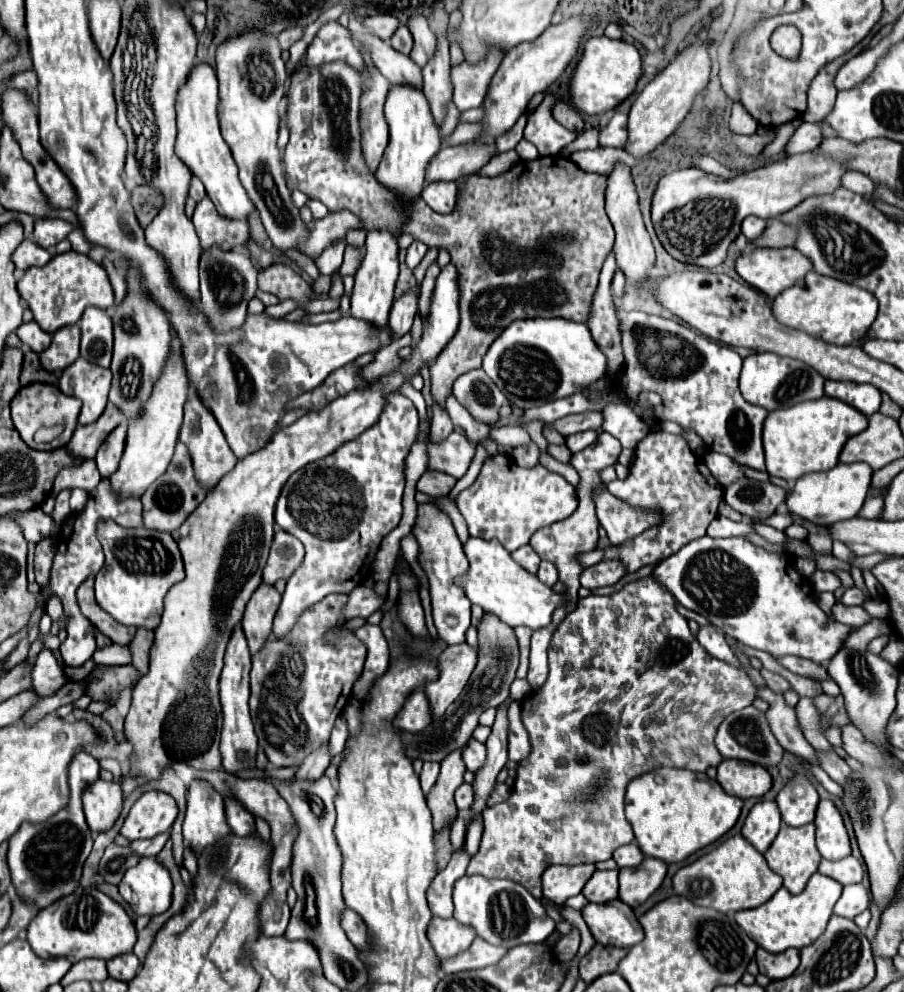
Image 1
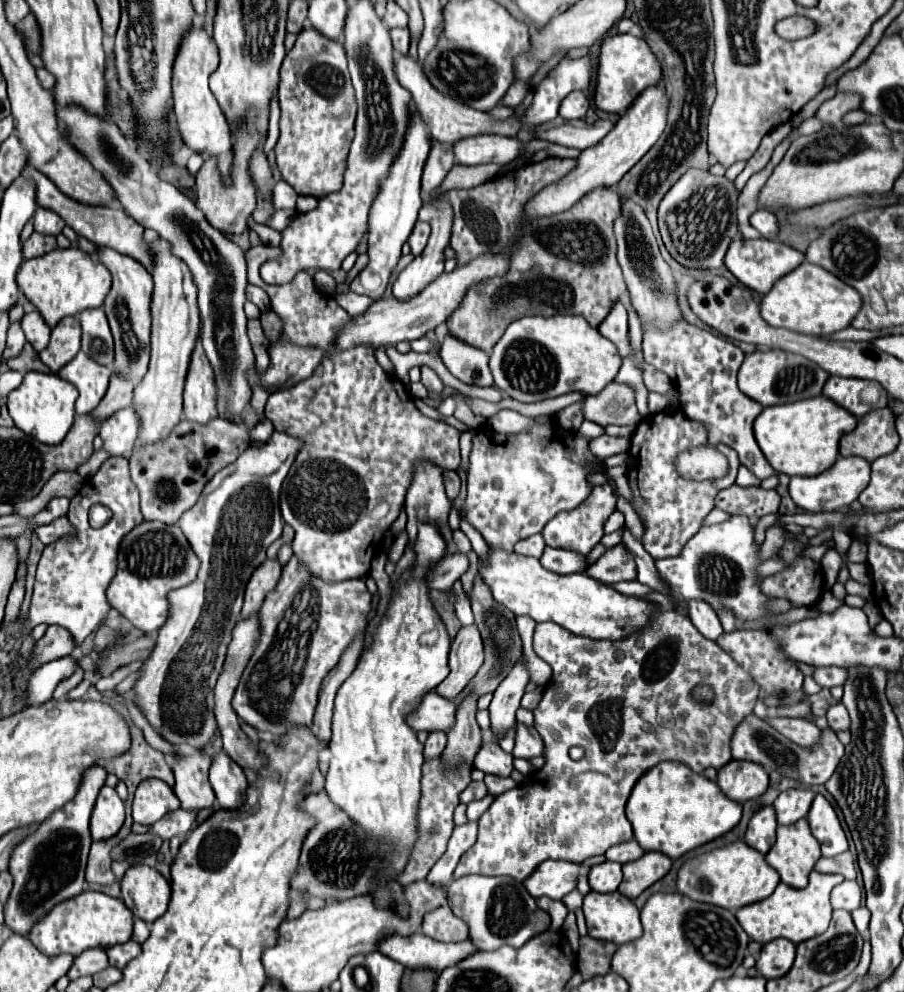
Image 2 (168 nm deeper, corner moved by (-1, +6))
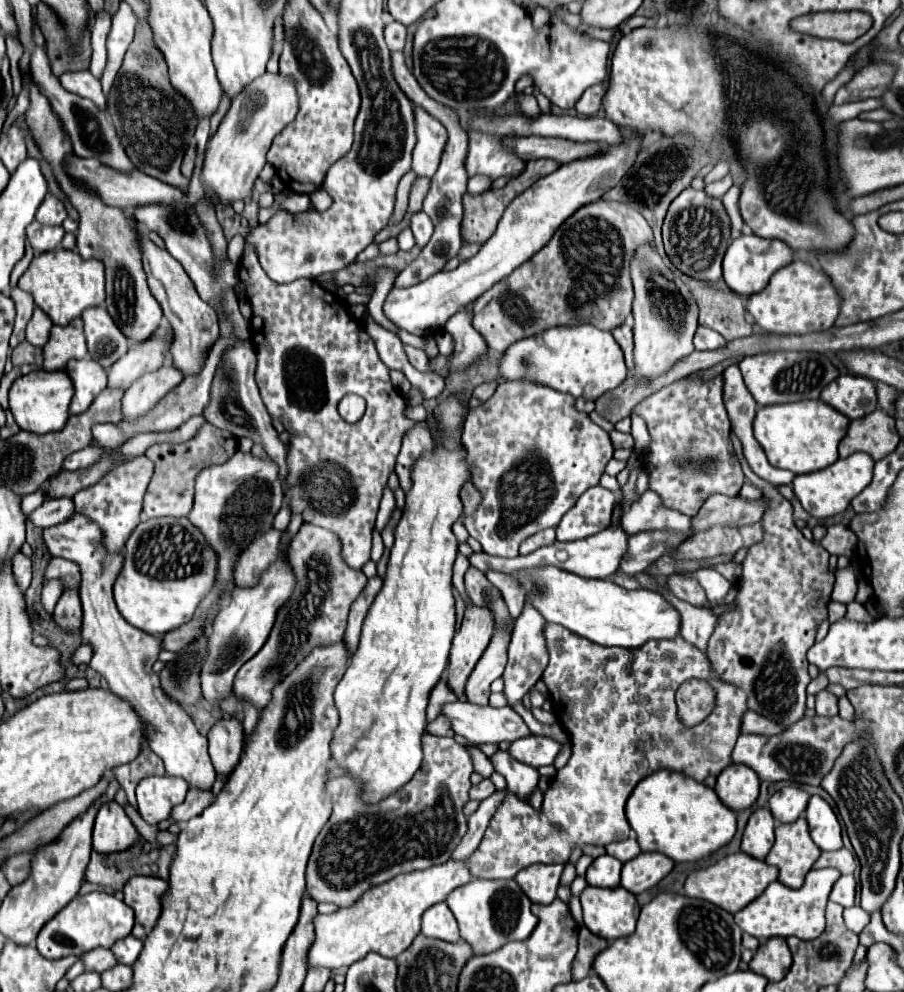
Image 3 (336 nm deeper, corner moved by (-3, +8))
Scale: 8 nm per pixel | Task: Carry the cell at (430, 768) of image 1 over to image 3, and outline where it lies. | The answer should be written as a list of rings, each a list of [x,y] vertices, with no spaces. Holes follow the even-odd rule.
[[[443,716],[429,722],[427,732],[433,736],[453,736],[453,730],[451,730],[451,726],[447,726],[447,718],[443,718]]]

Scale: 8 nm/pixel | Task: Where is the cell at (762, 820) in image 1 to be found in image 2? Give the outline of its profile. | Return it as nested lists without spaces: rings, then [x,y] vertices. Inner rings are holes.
[[[763,806],[749,820],[749,828],[745,832],[745,842],[753,850],[757,850],[761,854],[767,854],[769,848],[773,846],[773,842],[775,842],[775,830],[777,830],[775,810],[771,806]]]

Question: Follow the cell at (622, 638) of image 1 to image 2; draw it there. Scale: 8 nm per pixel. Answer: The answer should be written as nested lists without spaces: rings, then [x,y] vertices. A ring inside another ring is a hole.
[[[661,612],[661,616],[657,614],[655,620],[651,622],[651,626],[643,632],[637,632],[625,640],[619,640],[619,642],[609,642],[609,640],[587,640],[587,638],[581,638],[581,636],[573,636],[569,630],[553,624],[553,622],[543,622],[543,624],[537,624],[535,628],[535,636],[533,636],[533,650],[539,658],[543,658],[551,668],[553,668],[553,676],[551,676],[551,682],[549,684],[555,684],[555,686],[549,686],[545,688],[543,692],[543,700],[539,704],[539,708],[533,712],[535,716],[535,728],[537,732],[541,734],[543,742],[545,742],[545,760],[547,764],[533,772],[527,780],[525,786],[515,786],[503,794],[499,794],[495,798],[495,802],[489,806],[489,810],[479,818],[479,836],[477,836],[477,842],[475,846],[465,852],[465,856],[459,860],[457,868],[455,868],[455,878],[461,878],[461,876],[469,876],[469,874],[483,874],[483,876],[511,876],[515,880],[525,880],[543,860],[551,858],[551,860],[567,860],[567,862],[575,862],[575,864],[581,864],[583,860],[595,856],[595,854],[605,854],[611,846],[615,844],[621,844],[621,842],[627,842],[633,838],[633,830],[631,830],[631,824],[625,816],[625,804],[627,804],[627,798],[635,786],[635,782],[653,766],[657,766],[659,762],[665,762],[665,760],[671,760],[671,762],[681,762],[685,766],[689,766],[693,772],[701,774],[705,768],[713,766],[713,768],[721,768],[725,762],[731,760],[731,736],[737,728],[737,724],[741,724],[743,716],[749,716],[753,714],[753,706],[757,702],[757,694],[759,694],[759,688],[757,684],[753,682],[753,678],[741,670],[715,642],[703,638],[699,634],[699,630],[691,624],[691,620],[683,614],[677,614],[677,612]],[[697,684],[707,684],[713,688],[715,692],[715,700],[711,704],[701,704],[697,700],[691,698],[691,690],[697,686]],[[571,746],[581,746],[585,750],[585,756],[581,760],[571,760],[569,758],[569,748]]]

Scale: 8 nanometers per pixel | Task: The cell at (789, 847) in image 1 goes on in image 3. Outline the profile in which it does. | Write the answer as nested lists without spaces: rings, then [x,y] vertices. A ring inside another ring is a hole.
[[[801,816],[791,824],[775,828],[775,844],[765,862],[779,868],[779,882],[789,888],[801,888],[805,874],[813,868],[821,850],[809,836],[807,820]]]

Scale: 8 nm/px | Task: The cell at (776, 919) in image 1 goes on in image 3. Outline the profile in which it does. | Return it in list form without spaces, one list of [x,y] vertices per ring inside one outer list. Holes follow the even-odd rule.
[[[835,868],[809,870],[805,884],[797,890],[787,888],[781,882],[773,882],[755,902],[735,914],[735,922],[743,928],[743,932],[759,940],[769,940],[773,936],[797,936],[801,940],[813,940],[825,930],[825,906],[829,900],[829,892],[839,880],[839,876],[839,870]]]

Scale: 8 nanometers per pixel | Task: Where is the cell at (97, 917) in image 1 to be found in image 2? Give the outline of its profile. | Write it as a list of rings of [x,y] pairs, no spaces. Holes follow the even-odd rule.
[[[81,892],[79,896],[57,904],[45,914],[31,930],[29,940],[45,956],[71,954],[79,956],[87,948],[111,948],[115,944],[131,940],[133,912],[119,898],[111,898],[103,892]]]

